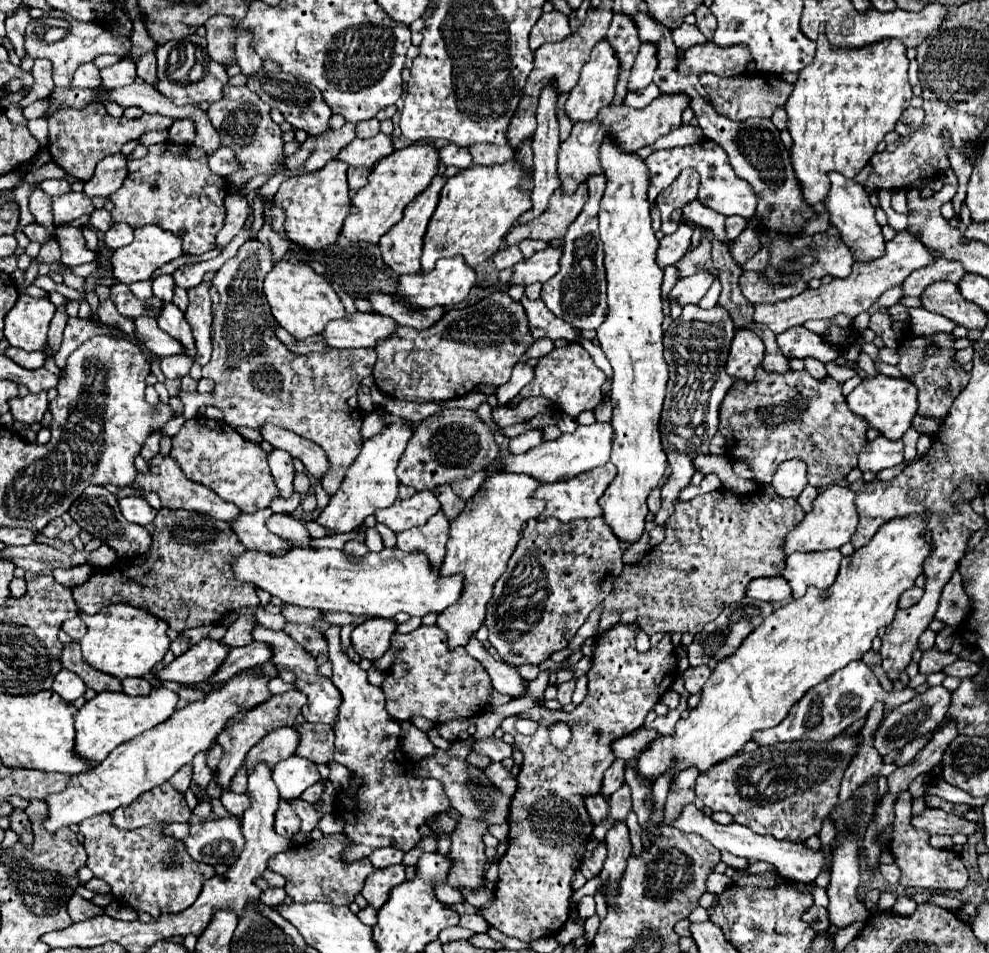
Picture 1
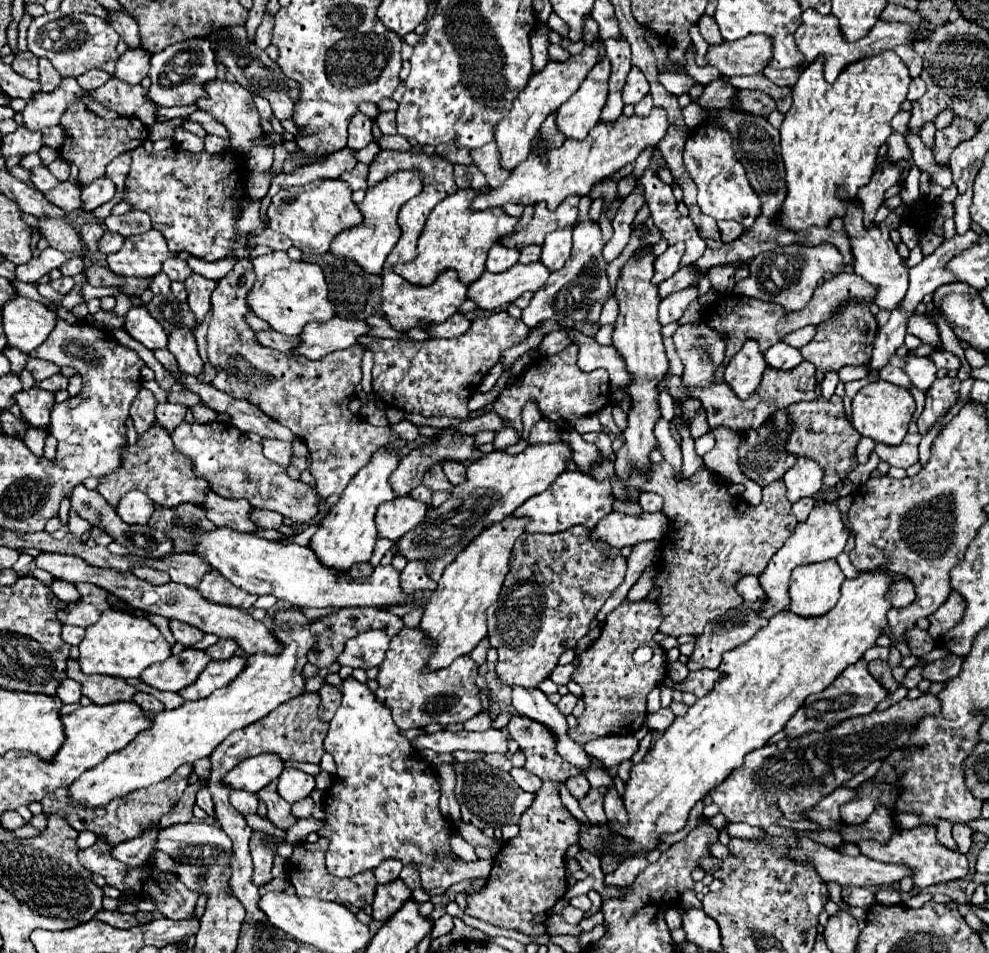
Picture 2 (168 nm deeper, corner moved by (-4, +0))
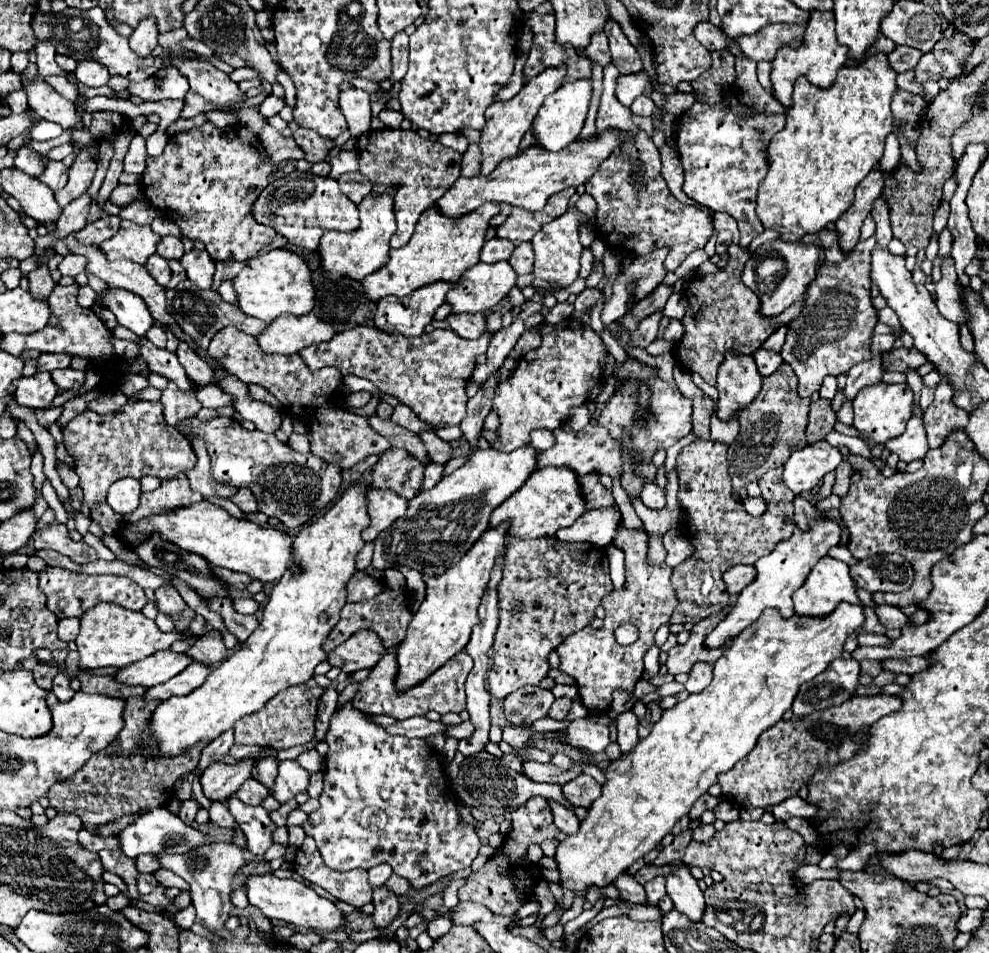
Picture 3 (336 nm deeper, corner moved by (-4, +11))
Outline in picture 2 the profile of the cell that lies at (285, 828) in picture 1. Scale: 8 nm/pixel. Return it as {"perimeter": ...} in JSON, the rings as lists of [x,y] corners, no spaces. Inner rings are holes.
{"perimeter":[[[272,781],[272,783],[268,783],[264,789],[260,789],[258,795],[264,799],[264,803],[266,803],[266,807],[268,807],[268,815],[266,815],[266,817],[274,823],[276,829],[288,831],[288,827],[292,827],[292,825],[298,821],[298,819],[292,815],[292,811],[290,811],[292,805],[278,795],[278,791],[276,791],[276,781]]]}

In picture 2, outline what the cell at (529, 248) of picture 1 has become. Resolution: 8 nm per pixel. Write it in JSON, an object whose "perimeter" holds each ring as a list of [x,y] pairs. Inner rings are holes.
{"perimeter":[[[526,245],[526,247],[520,251],[520,263],[538,261],[538,259],[540,259],[540,253],[542,253],[542,247],[540,247],[540,245]]]}

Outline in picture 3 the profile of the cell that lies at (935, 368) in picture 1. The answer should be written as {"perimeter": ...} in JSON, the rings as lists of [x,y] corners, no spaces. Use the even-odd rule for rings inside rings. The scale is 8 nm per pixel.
{"perimeter":[[[940,382],[934,394],[934,402],[924,414],[924,426],[928,432],[930,448],[940,448],[948,434],[966,428],[968,414],[952,406],[952,386],[948,386],[946,382]]]}

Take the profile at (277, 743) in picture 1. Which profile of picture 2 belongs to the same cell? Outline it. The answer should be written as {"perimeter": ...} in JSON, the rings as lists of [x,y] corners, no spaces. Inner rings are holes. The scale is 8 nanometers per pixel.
{"perimeter":[[[262,753],[256,757],[250,757],[246,761],[240,761],[236,769],[224,777],[234,789],[246,789],[246,791],[260,791],[270,781],[274,781],[284,769],[284,761],[276,753]]]}

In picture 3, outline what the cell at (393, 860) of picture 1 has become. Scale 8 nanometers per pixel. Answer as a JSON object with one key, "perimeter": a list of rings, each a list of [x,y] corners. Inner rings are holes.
{"perimeter":[[[376,866],[376,868],[368,870],[368,882],[372,888],[380,888],[386,884],[390,874],[392,874],[392,870],[388,870],[388,866]]]}

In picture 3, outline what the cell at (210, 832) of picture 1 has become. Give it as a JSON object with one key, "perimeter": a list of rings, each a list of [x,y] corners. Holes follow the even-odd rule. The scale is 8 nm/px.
{"perimeter":[[[154,808],[146,814],[140,814],[134,822],[130,822],[124,830],[118,832],[118,842],[122,854],[128,858],[136,858],[140,854],[184,854],[196,846],[202,846],[208,842],[208,836],[202,836],[192,826],[186,826],[178,816],[168,814],[166,808]]]}

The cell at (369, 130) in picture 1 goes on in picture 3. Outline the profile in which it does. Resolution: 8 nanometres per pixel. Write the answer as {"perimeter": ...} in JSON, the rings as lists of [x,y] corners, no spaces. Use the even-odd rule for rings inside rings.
{"perimeter":[[[348,88],[340,92],[340,108],[342,114],[346,116],[348,130],[352,132],[354,138],[360,134],[366,134],[370,130],[370,94],[358,88]]]}

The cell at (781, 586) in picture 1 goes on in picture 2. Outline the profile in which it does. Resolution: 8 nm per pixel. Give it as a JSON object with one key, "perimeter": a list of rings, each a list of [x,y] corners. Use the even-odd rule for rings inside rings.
{"perimeter":[[[748,575],[744,577],[738,585],[736,585],[736,591],[744,597],[744,601],[750,601],[750,603],[756,603],[756,601],[762,601],[764,603],[764,589],[760,587],[760,581],[756,575]]]}

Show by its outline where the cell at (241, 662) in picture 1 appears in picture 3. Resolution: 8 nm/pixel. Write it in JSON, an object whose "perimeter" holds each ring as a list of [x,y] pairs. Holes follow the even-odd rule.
{"perimeter":[[[192,662],[190,666],[186,666],[186,670],[182,674],[176,674],[176,678],[170,678],[168,682],[160,684],[160,686],[152,686],[146,690],[144,700],[168,700],[170,696],[186,696],[192,690],[196,690],[196,686],[200,686],[204,682],[204,678],[208,676],[208,666],[200,666],[200,662]]]}

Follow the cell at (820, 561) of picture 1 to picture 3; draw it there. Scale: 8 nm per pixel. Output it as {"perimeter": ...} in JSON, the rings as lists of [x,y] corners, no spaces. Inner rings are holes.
{"perimeter":[[[830,556],[820,558],[820,562],[812,568],[812,574],[808,576],[808,580],[796,590],[796,594],[792,596],[794,600],[794,612],[798,616],[812,616],[812,618],[824,618],[828,614],[834,612],[834,608],[840,602],[850,602],[850,604],[860,604],[860,598],[856,594],[854,582],[848,574],[848,564],[834,560]]]}

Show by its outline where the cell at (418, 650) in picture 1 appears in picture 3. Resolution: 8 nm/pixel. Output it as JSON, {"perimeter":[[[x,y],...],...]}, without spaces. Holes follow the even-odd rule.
{"perimeter":[[[388,650],[386,658],[380,658],[380,662],[370,670],[368,678],[360,684],[352,706],[364,714],[386,714],[396,720],[406,720],[410,716],[426,714],[428,710],[436,710],[440,716],[448,712],[462,712],[466,708],[466,694],[464,694],[464,682],[466,676],[472,670],[472,658],[468,658],[466,652],[458,652],[448,664],[436,670],[430,678],[426,678],[422,684],[406,690],[406,692],[396,692],[394,688],[394,678],[396,678],[396,650]]]}

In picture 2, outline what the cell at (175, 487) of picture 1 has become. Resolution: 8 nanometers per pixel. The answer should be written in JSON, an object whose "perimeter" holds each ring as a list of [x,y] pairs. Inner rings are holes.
{"perimeter":[[[154,423],[152,429],[144,433],[144,437],[138,437],[136,445],[128,445],[128,449],[124,449],[122,467],[116,473],[112,473],[112,477],[100,479],[98,485],[98,493],[102,493],[112,507],[116,507],[120,497],[124,497],[132,489],[138,489],[146,493],[154,503],[172,509],[182,503],[204,505],[208,481],[194,477],[192,461],[188,461],[188,457],[176,451],[170,435],[158,423]]]}

